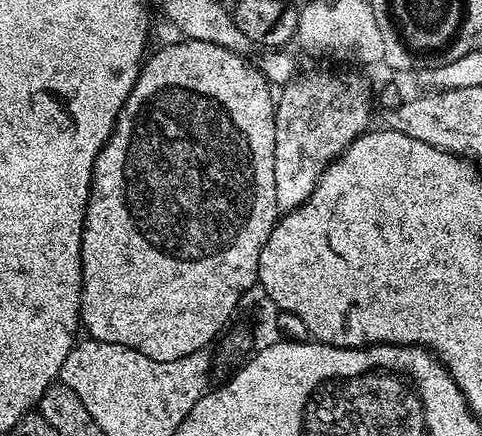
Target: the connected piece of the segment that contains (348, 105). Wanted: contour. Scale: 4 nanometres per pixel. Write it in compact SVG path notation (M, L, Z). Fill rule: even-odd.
M321 71L302 75L284 84L274 106L275 197L283 213L301 206L333 160L372 124L373 87L365 78Z

